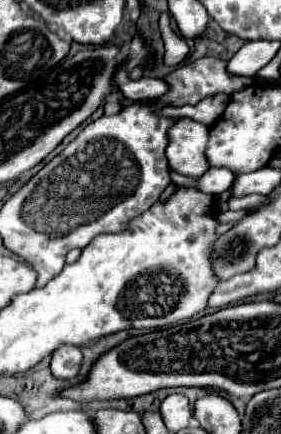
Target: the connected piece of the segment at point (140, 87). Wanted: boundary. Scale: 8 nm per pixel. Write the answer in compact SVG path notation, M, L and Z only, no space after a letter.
M139 78L139 80L127 80L121 84L121 92L127 100L145 100L145 98L161 98L165 92L169 92L169 84L165 80L157 78Z

